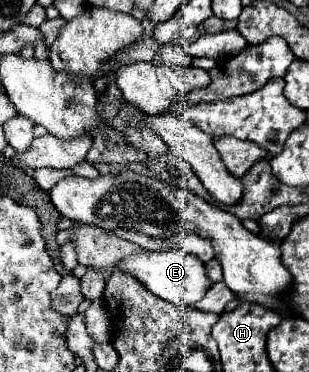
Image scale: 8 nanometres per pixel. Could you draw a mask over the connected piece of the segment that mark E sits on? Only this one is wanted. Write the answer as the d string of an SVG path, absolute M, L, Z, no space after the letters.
M171 249L171 251L149 251L149 253L139 253L133 257L127 257L125 261L121 261L117 265L117 269L133 275L135 279L139 279L153 295L175 303L181 309L187 309L191 305L195 305L197 301L201 301L201 297L205 297L207 289L213 285L209 283L209 277L205 273L205 265L193 257L187 251L181 249Z

